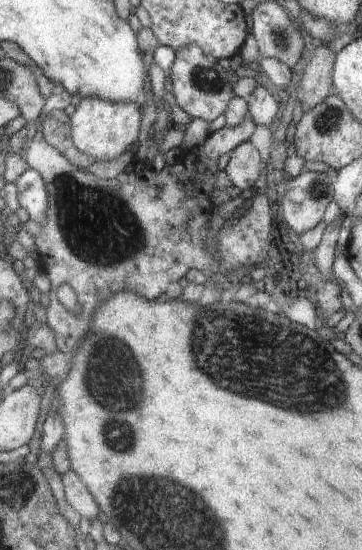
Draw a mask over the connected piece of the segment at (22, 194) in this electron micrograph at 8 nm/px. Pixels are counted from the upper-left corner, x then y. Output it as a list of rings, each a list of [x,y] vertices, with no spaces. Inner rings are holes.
[[[28,169],[28,172],[20,177],[17,195],[20,197],[20,204],[38,224],[44,224],[48,220],[50,192],[39,170]]]

